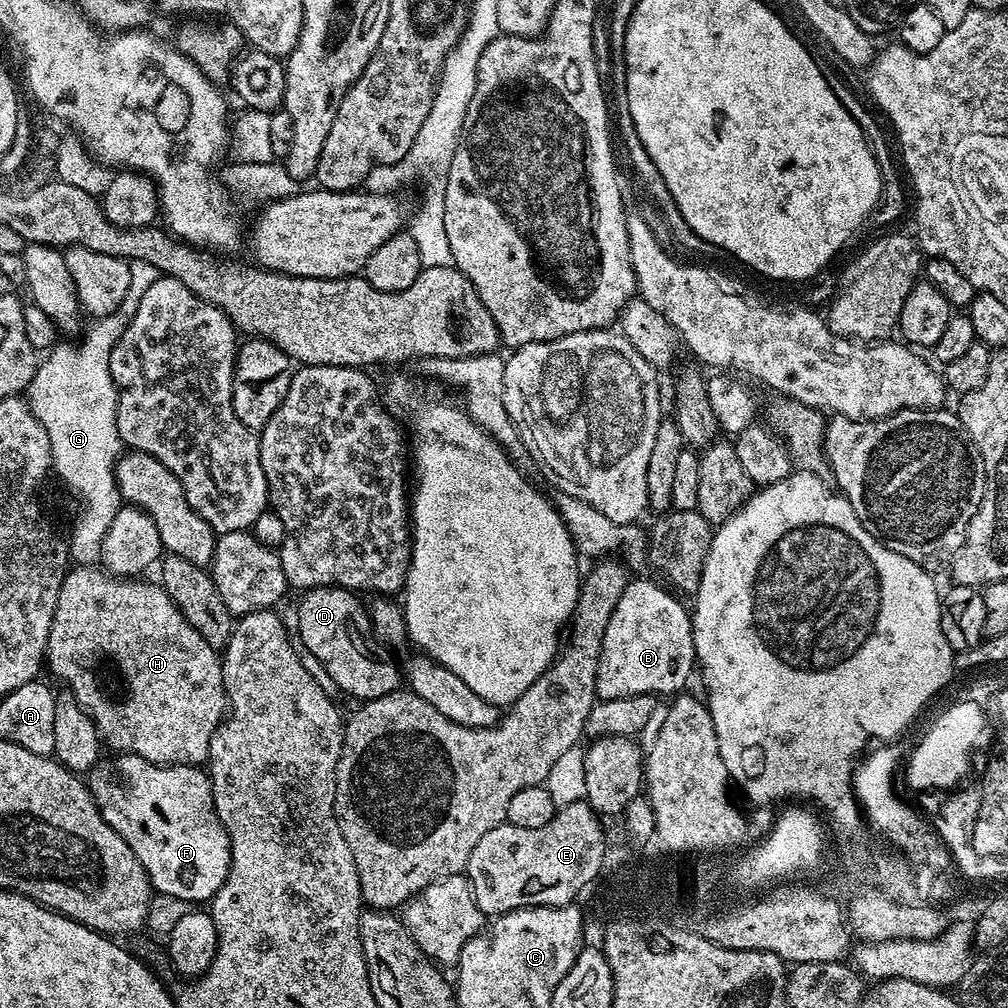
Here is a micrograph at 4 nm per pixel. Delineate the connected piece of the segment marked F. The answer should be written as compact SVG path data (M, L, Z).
M142 756L104 758L86 776L102 818L134 850L161 896L211 901L224 885L226 833L210 802L210 777L203 767L155 764Z

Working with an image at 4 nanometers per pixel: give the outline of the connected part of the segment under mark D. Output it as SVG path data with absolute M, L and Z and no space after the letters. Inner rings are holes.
M333 586L310 588L303 593L296 608L296 628L300 631L299 643L304 652L314 654L318 662L334 678L346 697L357 696L357 701L377 700L397 691L402 684L402 672L387 656L385 645L370 631L370 616L360 605L355 591Z

